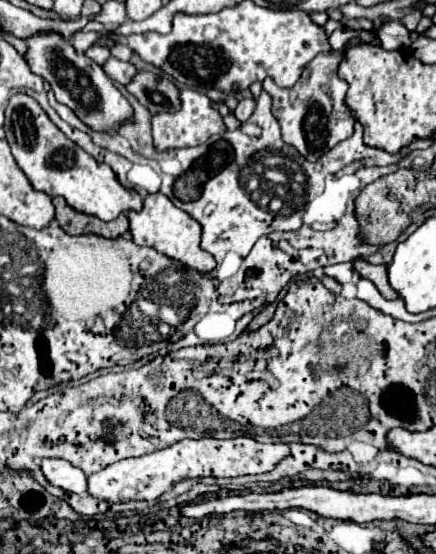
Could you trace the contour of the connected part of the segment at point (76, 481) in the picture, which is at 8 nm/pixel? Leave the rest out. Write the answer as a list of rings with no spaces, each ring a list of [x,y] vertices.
[[[47,458],[47,460],[43,460],[41,468],[53,486],[59,486],[59,488],[75,492],[75,494],[87,492],[87,474],[81,468],[69,464],[67,460]]]

